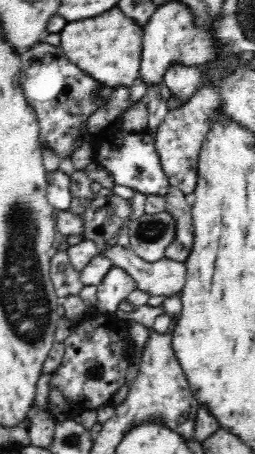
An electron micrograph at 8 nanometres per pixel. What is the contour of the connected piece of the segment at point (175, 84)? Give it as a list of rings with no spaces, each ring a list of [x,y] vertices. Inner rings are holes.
[[[172,64],[164,74],[163,83],[170,90],[171,96],[183,105],[200,90],[202,86],[200,76],[198,67],[190,68],[181,64]]]

